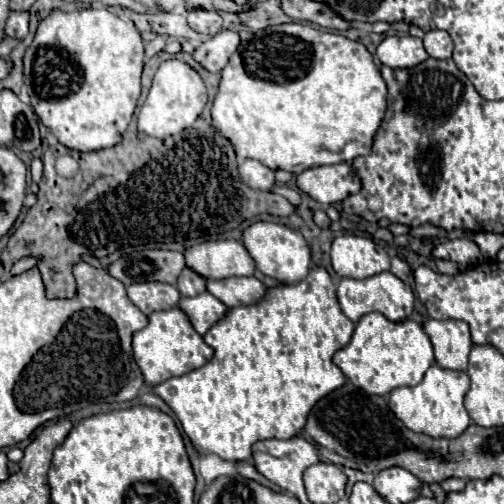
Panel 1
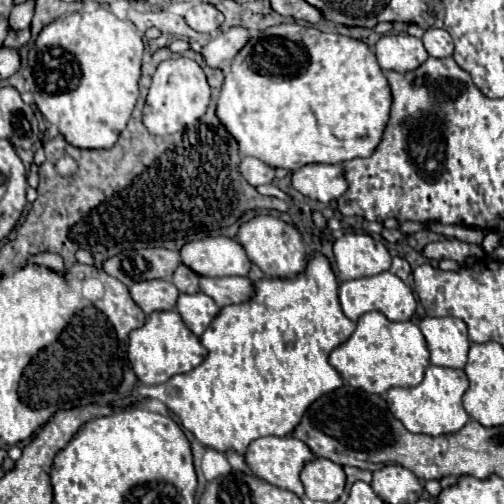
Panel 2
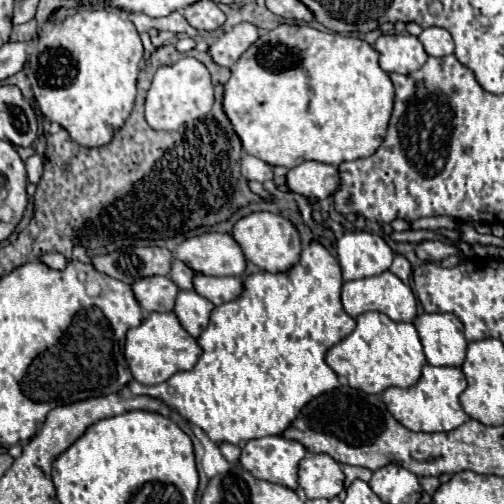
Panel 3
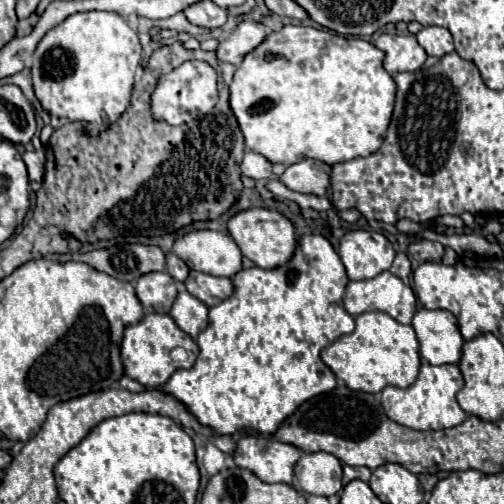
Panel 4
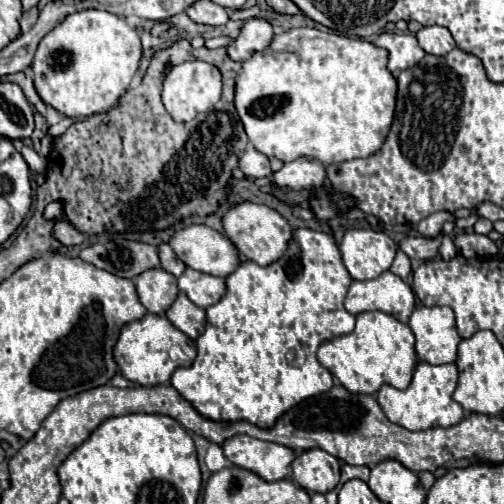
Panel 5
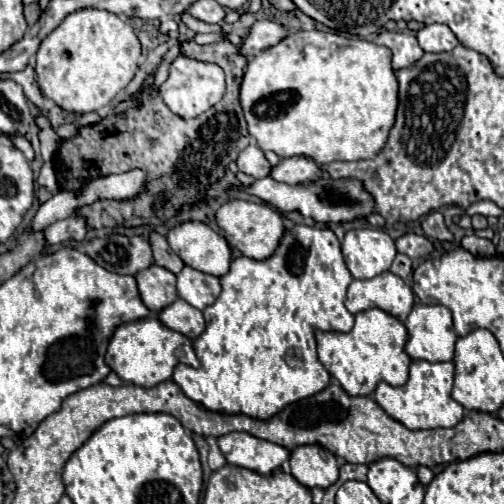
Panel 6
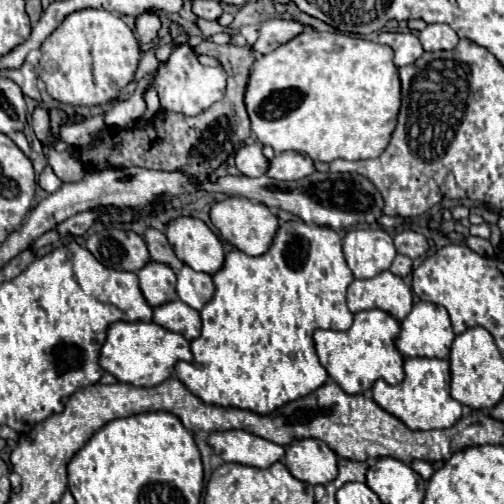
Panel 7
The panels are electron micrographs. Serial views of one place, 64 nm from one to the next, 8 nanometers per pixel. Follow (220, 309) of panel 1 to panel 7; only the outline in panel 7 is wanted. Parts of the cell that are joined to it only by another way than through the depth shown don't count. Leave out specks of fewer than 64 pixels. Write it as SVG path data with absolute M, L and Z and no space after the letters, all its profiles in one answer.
M174 300L168 304L162 304L160 308L154 310L154 318L156 324L182 334L188 340L194 340L200 336L202 330L202 318L200 312L196 312L194 308L190 308L188 304L184 304L182 300Z

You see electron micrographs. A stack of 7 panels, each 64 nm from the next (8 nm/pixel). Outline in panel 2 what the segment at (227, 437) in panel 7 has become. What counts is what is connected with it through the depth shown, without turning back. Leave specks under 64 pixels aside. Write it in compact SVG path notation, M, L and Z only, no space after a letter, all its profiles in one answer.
M266 436L266 438L258 438L254 440L250 446L248 446L248 452L246 452L246 462L248 466L252 468L252 472L266 480L268 484L272 486L278 486L278 488L284 488L284 490L290 490L294 492L298 498L304 496L304 486L300 482L300 472L302 468L314 460L314 454L312 450L308 448L308 444L304 444L302 440L294 438L294 436L284 436L284 438L278 438L278 436Z

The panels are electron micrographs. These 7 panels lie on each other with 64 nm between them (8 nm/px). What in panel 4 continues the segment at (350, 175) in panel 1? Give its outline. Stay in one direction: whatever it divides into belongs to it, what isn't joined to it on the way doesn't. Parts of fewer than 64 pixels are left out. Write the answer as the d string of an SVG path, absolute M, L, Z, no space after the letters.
M306 158L288 166L286 172L280 176L280 182L284 182L294 192L324 196L330 186L330 174L332 166Z

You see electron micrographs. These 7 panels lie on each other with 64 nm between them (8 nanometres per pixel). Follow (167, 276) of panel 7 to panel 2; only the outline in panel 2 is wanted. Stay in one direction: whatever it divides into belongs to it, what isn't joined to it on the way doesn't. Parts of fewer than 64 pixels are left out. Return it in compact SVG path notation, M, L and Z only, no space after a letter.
M144 280L130 286L130 296L148 316L156 310L174 310L180 292L168 280Z

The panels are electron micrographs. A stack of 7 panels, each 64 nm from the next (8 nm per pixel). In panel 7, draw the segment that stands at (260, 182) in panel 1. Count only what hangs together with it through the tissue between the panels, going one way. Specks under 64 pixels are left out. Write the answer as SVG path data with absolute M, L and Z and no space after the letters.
M248 144L242 146L236 152L236 168L244 174L244 176L264 176L268 172L268 160L262 154L262 146L256 144Z

